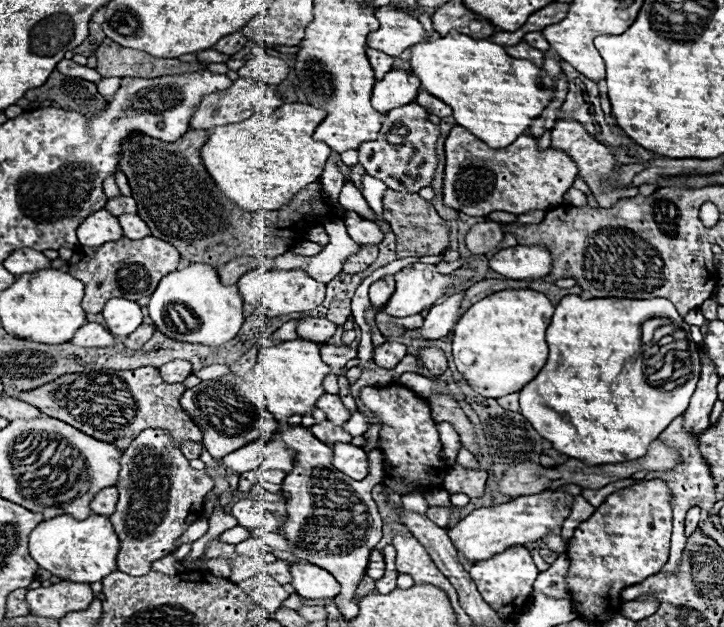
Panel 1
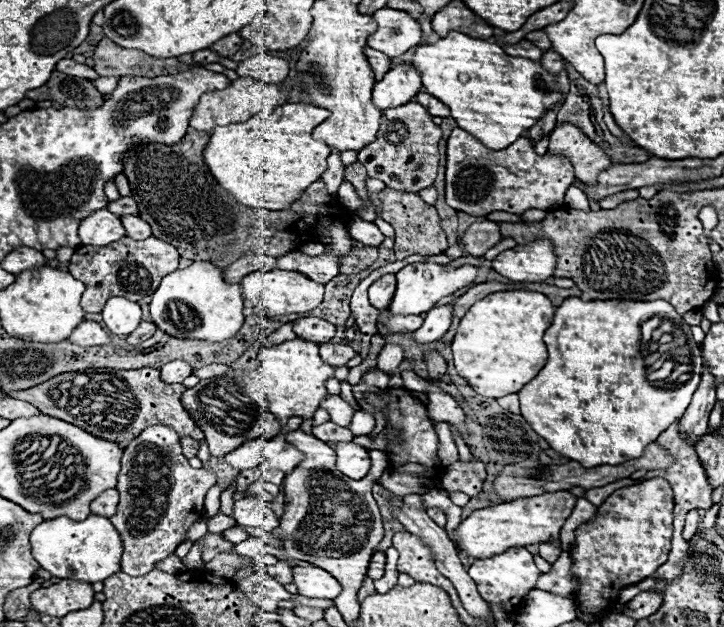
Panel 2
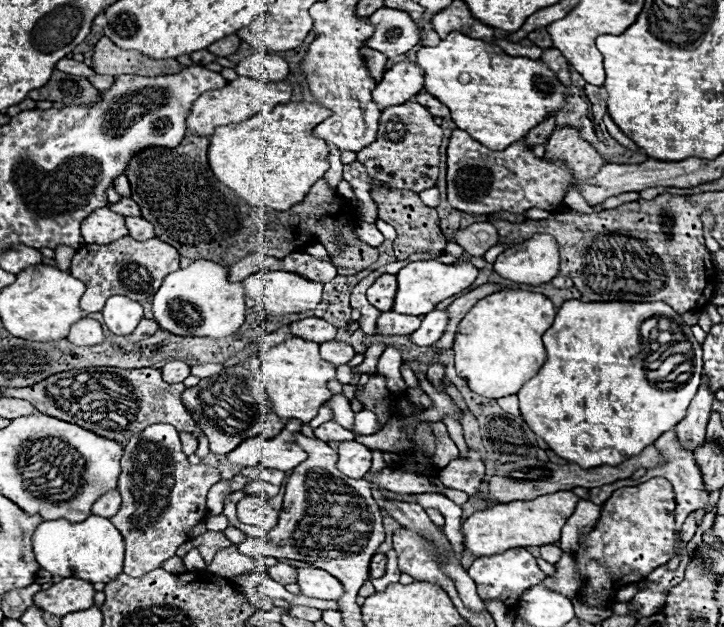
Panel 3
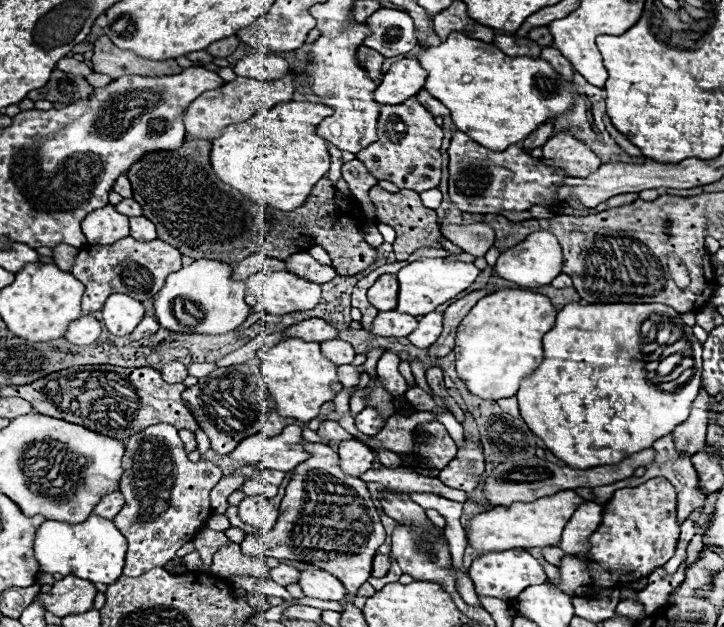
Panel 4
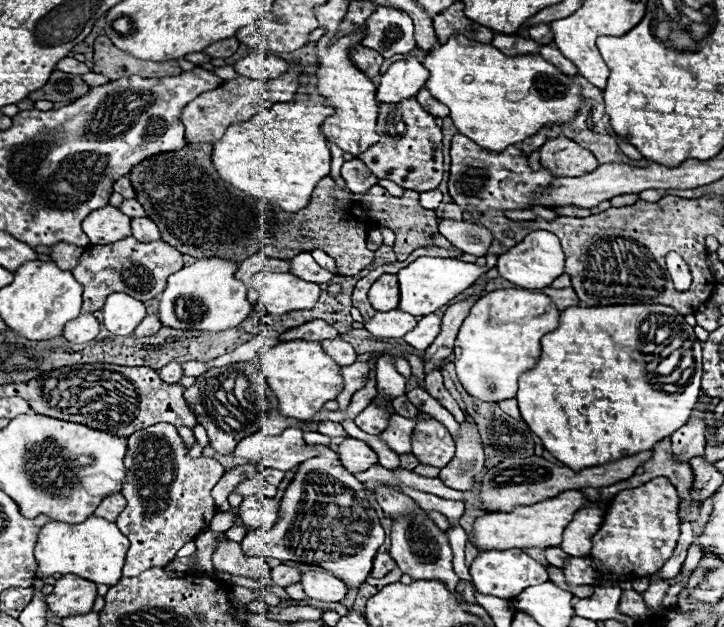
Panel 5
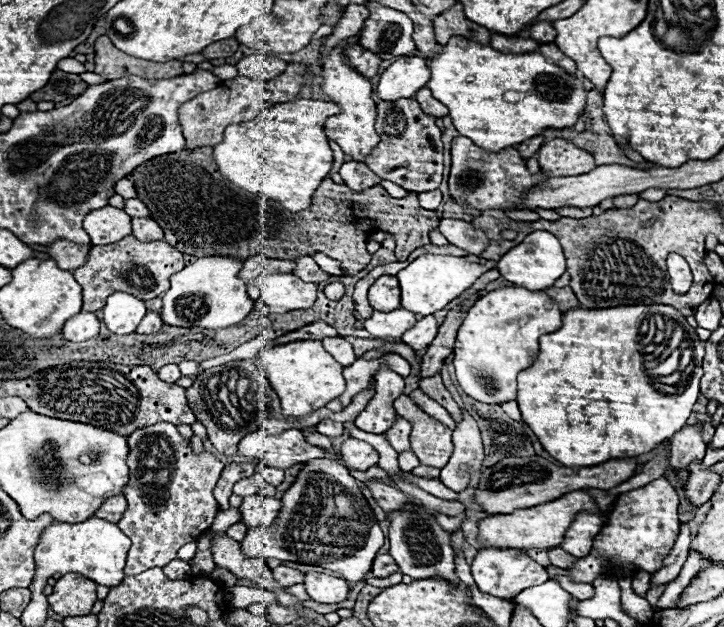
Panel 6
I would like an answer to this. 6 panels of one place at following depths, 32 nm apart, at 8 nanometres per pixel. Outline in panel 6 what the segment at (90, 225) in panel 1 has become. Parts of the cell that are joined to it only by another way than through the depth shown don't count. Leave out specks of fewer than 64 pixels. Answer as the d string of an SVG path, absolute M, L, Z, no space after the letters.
M104 206L104 208L92 210L84 218L84 230L88 232L90 242L94 246L114 244L132 234L130 220L132 218L124 210L114 206Z

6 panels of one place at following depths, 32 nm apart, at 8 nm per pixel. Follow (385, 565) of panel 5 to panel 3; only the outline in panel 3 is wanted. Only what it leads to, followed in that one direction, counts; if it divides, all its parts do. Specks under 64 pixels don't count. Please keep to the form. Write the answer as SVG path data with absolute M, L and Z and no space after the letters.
M374 554L370 562L370 578L382 578L386 572L386 556L384 554Z

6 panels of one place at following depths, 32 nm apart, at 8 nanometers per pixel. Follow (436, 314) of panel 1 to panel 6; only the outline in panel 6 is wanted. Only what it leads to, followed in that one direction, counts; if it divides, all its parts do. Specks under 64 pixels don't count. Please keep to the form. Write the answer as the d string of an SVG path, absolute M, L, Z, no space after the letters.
M430 314L430 316L424 316L416 322L414 328L410 328L406 332L406 336L402 336L402 342L408 344L410 348L426 348L432 344L432 340L436 338L438 334L438 320Z

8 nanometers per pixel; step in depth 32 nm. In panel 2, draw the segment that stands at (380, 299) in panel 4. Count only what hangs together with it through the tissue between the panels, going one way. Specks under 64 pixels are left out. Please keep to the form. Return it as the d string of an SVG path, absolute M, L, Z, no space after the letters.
M386 274L382 276L380 280L376 280L370 288L368 288L368 298L370 298L370 304L378 310L386 310L386 304L390 304L392 296L394 296L394 284L396 284L396 278L394 274Z

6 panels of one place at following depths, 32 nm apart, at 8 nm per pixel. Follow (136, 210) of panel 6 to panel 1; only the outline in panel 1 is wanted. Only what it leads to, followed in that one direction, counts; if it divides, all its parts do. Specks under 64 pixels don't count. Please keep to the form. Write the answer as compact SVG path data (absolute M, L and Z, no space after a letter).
M118 196L118 198L110 198L104 208L110 210L114 216L134 214L134 212L136 212L136 202L134 202L134 198L130 198L130 196Z

